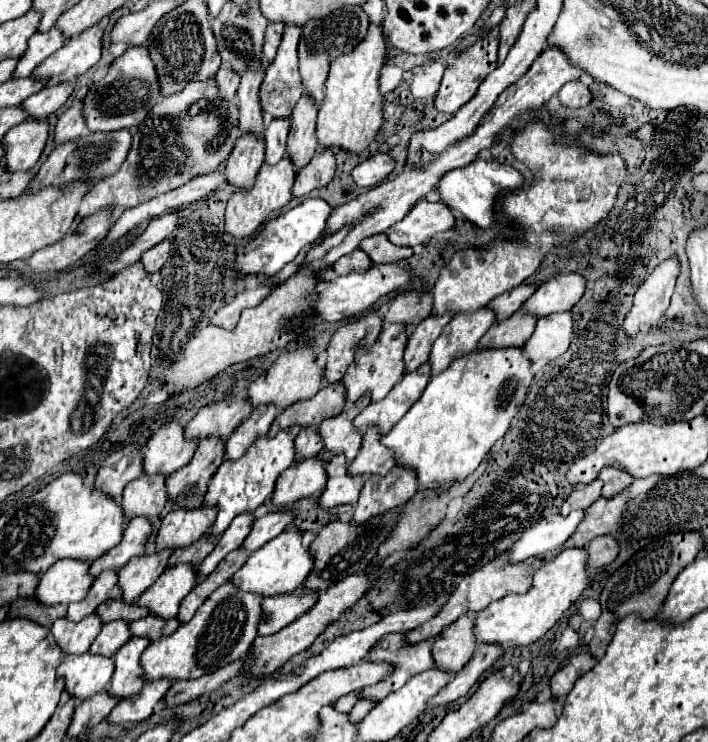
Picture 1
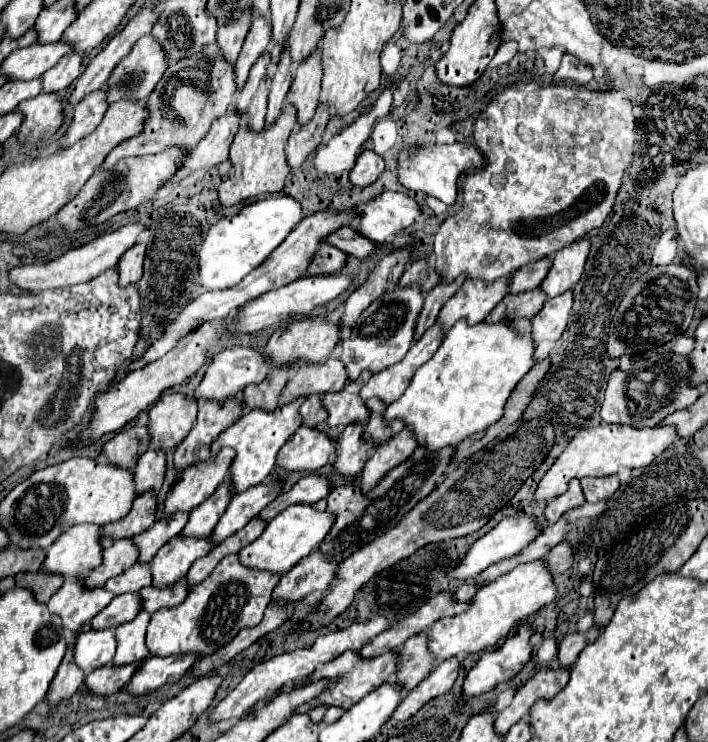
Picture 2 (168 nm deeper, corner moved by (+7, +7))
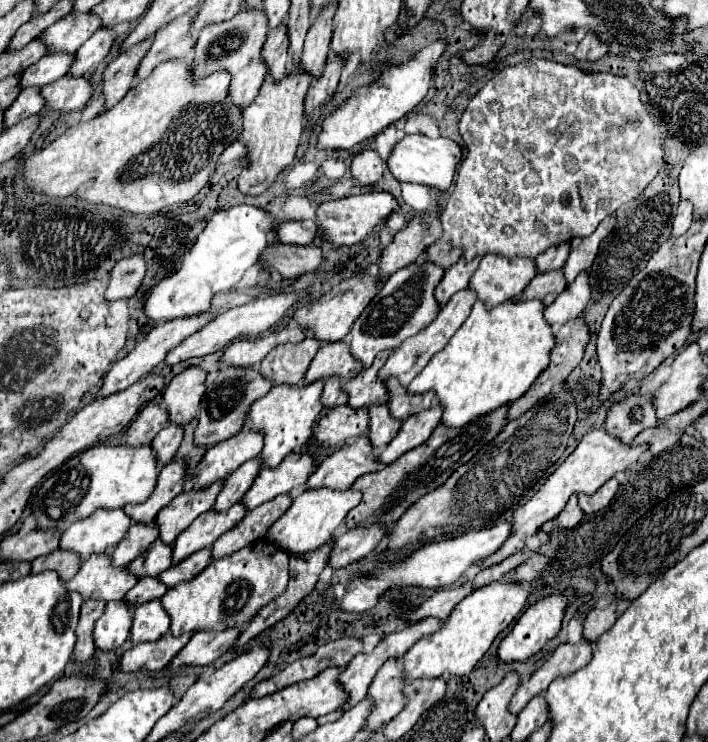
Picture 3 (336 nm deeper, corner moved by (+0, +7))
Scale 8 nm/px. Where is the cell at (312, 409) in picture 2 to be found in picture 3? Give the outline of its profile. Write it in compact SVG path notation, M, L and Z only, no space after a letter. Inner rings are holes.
M331 376L329 380L325 380L325 390L321 394L321 404L325 408L335 408L335 406L345 404L345 392L341 392L337 376Z

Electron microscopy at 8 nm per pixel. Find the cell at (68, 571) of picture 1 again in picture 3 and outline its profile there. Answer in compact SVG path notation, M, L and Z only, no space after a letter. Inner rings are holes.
M121 508L117 512L95 512L89 520L73 522L61 536L59 548L81 556L81 562L91 554L105 554L123 540L131 520Z

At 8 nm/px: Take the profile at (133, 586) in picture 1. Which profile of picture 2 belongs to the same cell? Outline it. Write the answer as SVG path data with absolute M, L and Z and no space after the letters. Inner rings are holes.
M176 512L174 516L168 518L160 518L152 528L148 528L146 532L134 536L134 542L140 548L140 558L138 562L150 562L156 552L174 536L178 536L182 532L182 528L186 526L188 520L188 512Z

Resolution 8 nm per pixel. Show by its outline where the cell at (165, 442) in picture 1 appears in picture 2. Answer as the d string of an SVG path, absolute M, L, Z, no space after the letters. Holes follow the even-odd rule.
M166 392L150 410L150 436L152 448L170 450L178 446L196 422L194 396L180 392Z

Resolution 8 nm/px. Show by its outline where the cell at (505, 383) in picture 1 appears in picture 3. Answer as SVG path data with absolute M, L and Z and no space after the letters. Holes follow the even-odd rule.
M509 300L493 310L475 302L465 324L453 334L449 344L429 360L423 372L415 376L407 392L411 396L435 392L443 408L441 424L461 428L475 418L519 400L547 368L553 344L555 336L543 318L543 304L539 300Z

